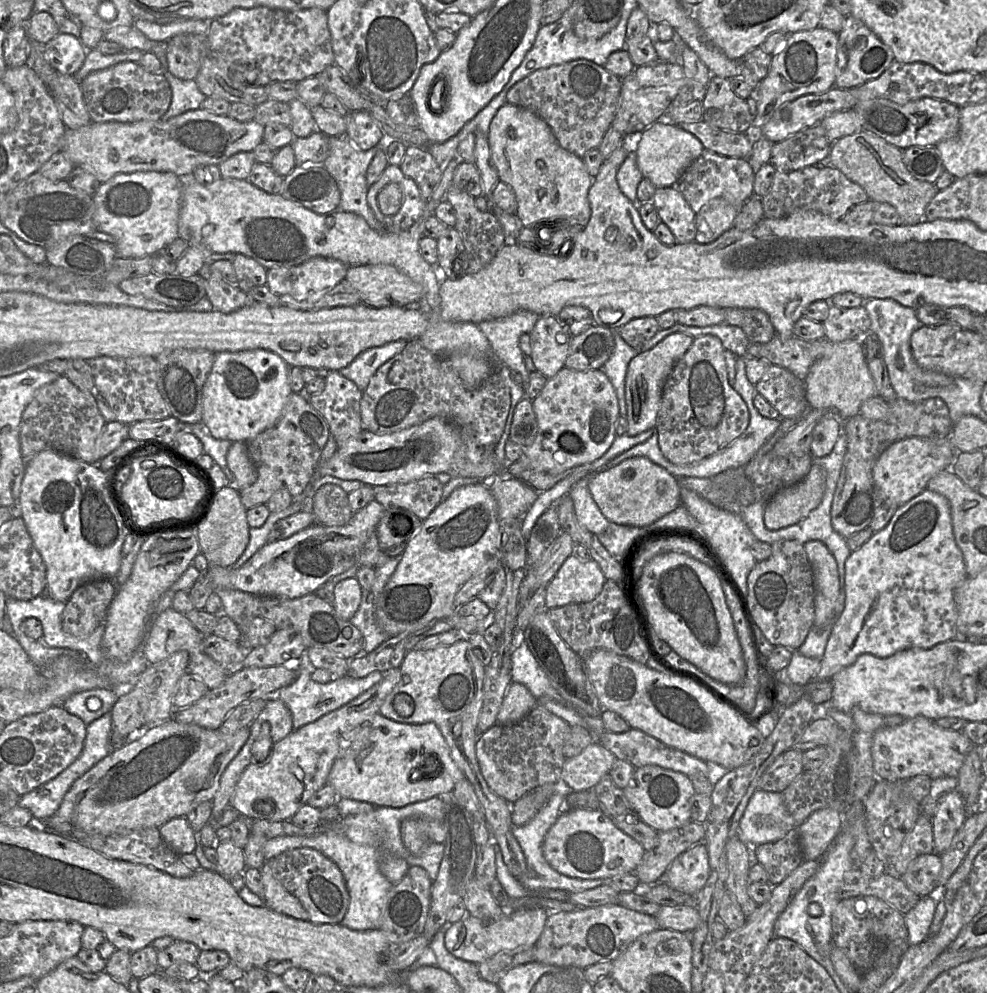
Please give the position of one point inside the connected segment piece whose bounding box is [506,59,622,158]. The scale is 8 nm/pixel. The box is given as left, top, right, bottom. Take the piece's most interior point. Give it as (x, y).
(578, 100)

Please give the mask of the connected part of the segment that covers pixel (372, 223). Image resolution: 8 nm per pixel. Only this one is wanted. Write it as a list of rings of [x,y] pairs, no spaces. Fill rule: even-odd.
[[[329,136],[328,146],[329,154],[323,163],[325,169],[335,179],[340,191],[339,210],[352,212],[362,216],[367,224],[374,230],[386,231],[382,224],[376,219],[373,211],[367,202],[368,185],[366,181],[366,172],[370,162],[379,149],[385,149],[386,143],[377,145],[369,150],[363,151],[356,148],[346,136]]]

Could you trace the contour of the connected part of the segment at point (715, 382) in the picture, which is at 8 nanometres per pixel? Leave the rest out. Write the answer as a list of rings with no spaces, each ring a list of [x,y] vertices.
[[[713,335],[694,338],[686,353],[675,363],[662,393],[656,420],[661,452],[675,465],[687,465],[732,444],[749,425],[749,411],[728,381],[721,340]]]

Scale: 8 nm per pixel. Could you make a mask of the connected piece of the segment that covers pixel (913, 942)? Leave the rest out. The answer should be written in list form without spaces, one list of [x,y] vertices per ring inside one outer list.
[[[923,896],[908,913],[903,914],[910,946],[916,946],[929,937],[936,903],[936,896]]]

